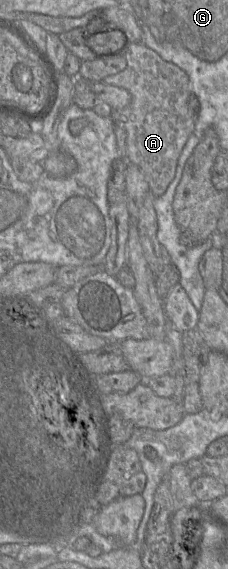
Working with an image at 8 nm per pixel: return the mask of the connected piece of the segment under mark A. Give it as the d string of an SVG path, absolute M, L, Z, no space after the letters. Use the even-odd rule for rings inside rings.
M142 42L130 43L124 55L126 68L114 75L107 76L102 82L124 88L132 96L131 103L125 108L112 112L114 125L122 128L126 133L128 162L137 165L143 172L150 191L154 197L162 196L175 177L178 158L188 138L194 132L195 121L190 108L189 77L181 68L163 60L153 49L148 48Z

